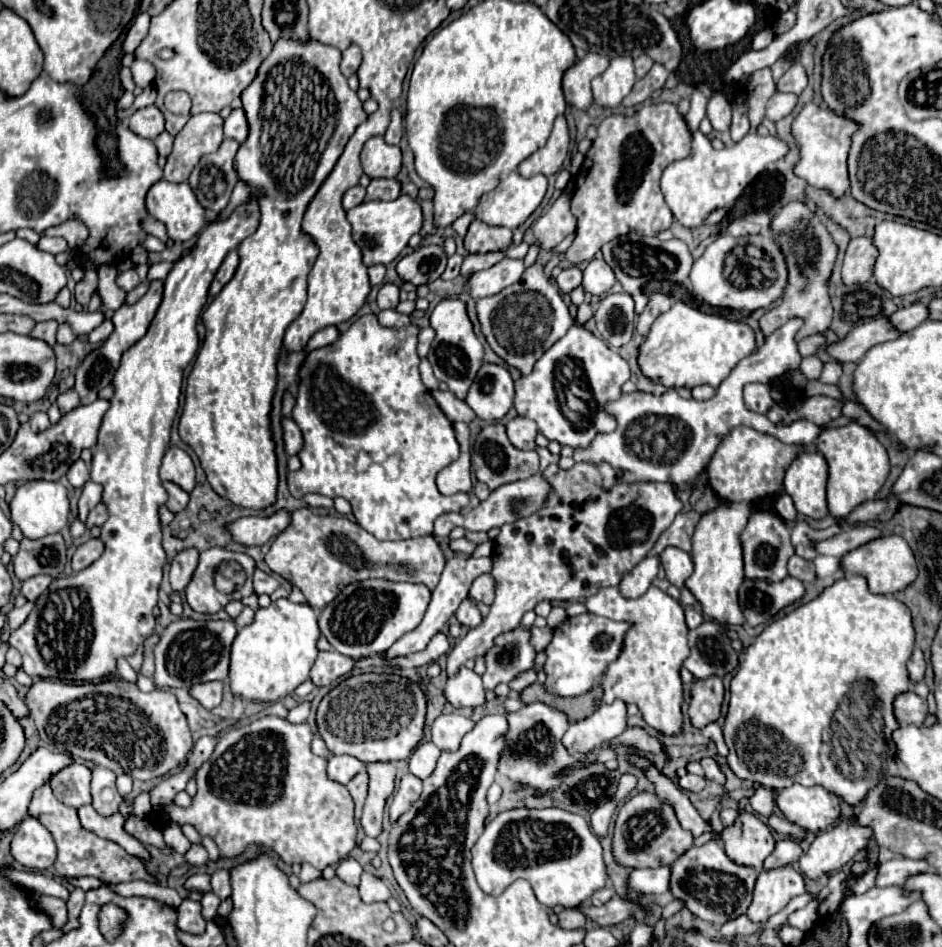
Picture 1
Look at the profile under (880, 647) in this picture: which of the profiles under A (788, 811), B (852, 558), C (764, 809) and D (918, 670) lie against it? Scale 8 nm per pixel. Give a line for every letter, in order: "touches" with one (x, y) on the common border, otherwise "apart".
A: touches (813, 785)
B: touches (867, 584)
C: touches (763, 786)
D: touches (907, 663)

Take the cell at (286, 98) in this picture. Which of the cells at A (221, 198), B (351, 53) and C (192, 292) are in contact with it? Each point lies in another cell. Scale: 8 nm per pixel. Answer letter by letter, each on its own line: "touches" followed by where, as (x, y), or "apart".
A: touches (233, 162)
B: touches (340, 68)
C: touches (258, 222)

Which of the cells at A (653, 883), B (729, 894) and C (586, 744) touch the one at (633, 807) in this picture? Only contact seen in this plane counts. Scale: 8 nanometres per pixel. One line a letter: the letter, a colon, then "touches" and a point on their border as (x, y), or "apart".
A: touches (651, 867)
B: touches (680, 854)
C: apart

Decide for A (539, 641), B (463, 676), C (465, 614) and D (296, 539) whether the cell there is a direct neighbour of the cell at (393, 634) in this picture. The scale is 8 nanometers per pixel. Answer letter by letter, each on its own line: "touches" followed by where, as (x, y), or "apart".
A: apart
B: apart
C: apart
D: touches (377, 578)

